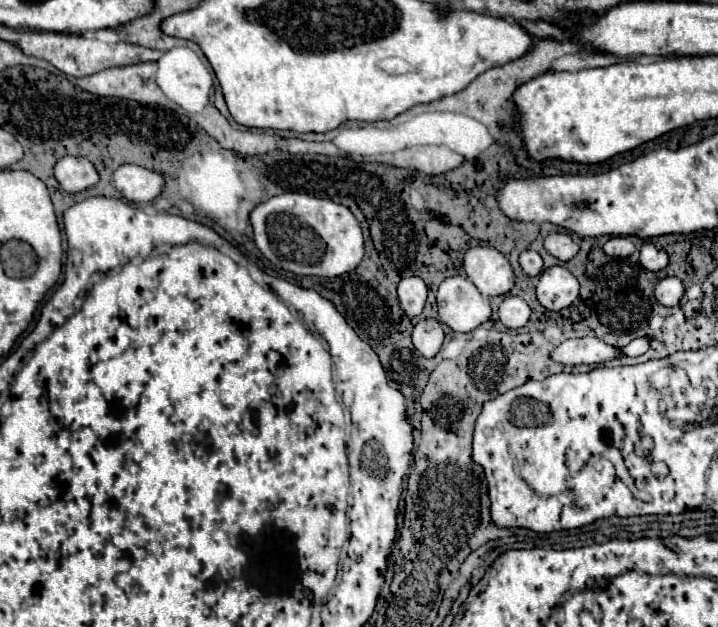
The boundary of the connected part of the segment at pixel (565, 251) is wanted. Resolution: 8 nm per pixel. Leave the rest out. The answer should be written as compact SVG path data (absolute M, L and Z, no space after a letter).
M551 233L545 237L545 249L561 261L569 261L579 251L579 245L567 233Z

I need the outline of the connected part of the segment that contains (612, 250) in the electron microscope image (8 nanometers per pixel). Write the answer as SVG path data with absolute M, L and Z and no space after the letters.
M611 237L605 245L603 251L609 257L629 257L635 251L635 245L627 237Z

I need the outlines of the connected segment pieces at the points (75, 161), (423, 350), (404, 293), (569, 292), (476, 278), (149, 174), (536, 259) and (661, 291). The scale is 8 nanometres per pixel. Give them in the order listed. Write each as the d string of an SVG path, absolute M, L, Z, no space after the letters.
M73 155L61 157L55 163L53 173L55 173L55 179L59 181L59 185L67 193L83 191L83 189L87 189L99 181L95 165L85 157L73 157Z
M423 319L413 329L413 345L423 357L435 357L443 345L443 329L437 319Z
M415 275L403 277L399 281L397 293L399 293L399 301L409 317L415 317L423 311L425 301L427 301L427 285L421 277L415 277Z
M549 267L537 283L537 299L549 311L561 311L579 297L579 281L565 267Z
M489 245L471 247L463 257L463 267L479 293L487 297L505 295L515 285L515 273L507 257Z
M129 163L117 167L117 171L113 173L113 181L117 191L133 203L153 201L163 187L163 177L159 173Z
M523 251L519 255L519 265L531 277L535 277L535 275L539 275L543 271L543 259L535 251Z
M663 277L655 287L655 297L661 305L673 307L683 297L683 283L677 277Z

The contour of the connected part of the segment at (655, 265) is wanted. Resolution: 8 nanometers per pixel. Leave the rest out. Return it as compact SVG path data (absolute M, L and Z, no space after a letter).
M645 243L641 247L641 265L647 269L647 271L661 271L663 267L667 267L667 253L663 249L657 249L653 243Z

